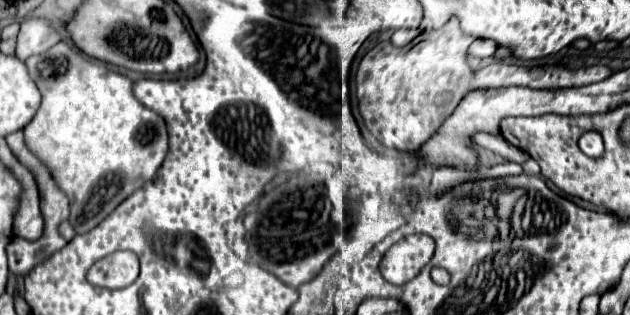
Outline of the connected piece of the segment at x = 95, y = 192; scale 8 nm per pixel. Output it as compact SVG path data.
M66 40L54 44L48 52L26 60L30 78L36 82L42 104L32 122L22 130L28 150L48 168L56 186L70 200L70 218L76 234L86 234L98 226L128 194L152 180L168 152L168 132L164 120L142 106L132 94L132 80L108 70L96 60L76 54Z

